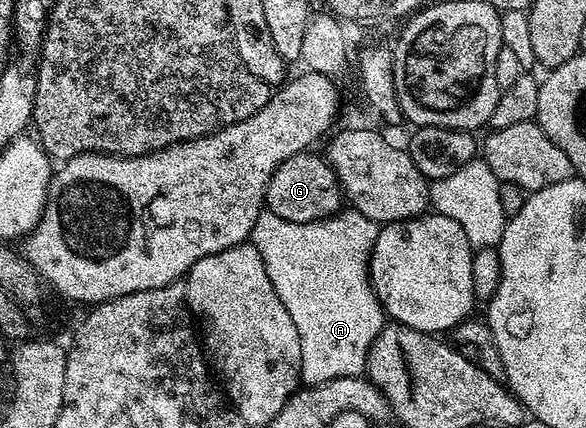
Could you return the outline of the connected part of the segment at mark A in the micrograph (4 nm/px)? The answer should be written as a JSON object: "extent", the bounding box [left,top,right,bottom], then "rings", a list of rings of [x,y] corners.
{"extent":[249,210,385,386],"rings":[[[266,210],[260,212],[257,222],[253,222],[253,230],[249,237],[249,243],[261,254],[261,262],[265,262],[265,270],[269,274],[269,282],[273,282],[273,290],[277,290],[277,298],[289,310],[289,318],[293,318],[293,326],[297,326],[297,338],[301,338],[301,362],[299,374],[302,383],[307,386],[324,384],[333,378],[349,378],[350,376],[363,376],[367,370],[367,355],[377,338],[381,334],[385,323],[383,305],[375,297],[375,291],[371,285],[371,248],[377,242],[377,234],[381,225],[365,218],[354,210],[343,210],[333,216],[326,216],[323,220],[313,222],[285,222],[285,218],[277,218],[277,214]]]}

